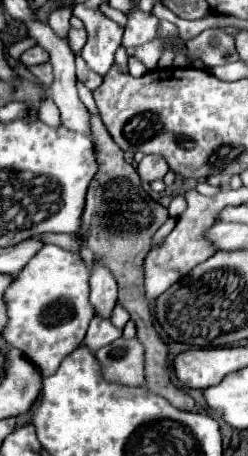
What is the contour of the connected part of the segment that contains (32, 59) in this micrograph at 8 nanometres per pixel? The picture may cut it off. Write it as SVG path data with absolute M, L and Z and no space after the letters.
M34 46L34 48L26 50L26 52L20 56L20 60L22 60L24 66L32 66L32 64L44 64L44 62L48 62L50 56L48 56L48 52L46 52L44 48Z

